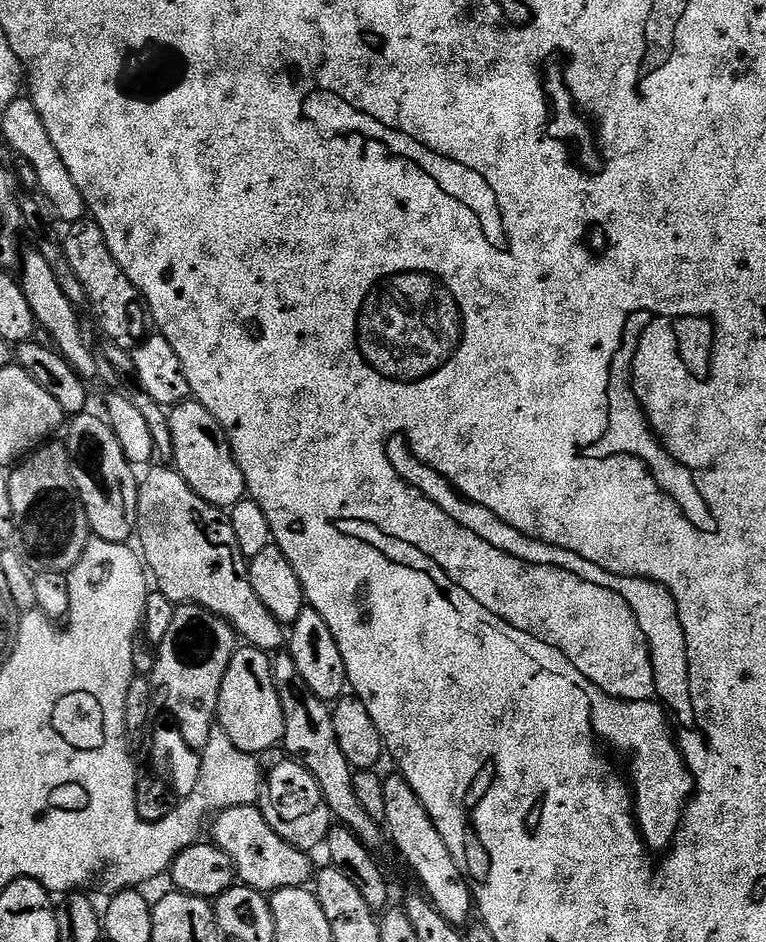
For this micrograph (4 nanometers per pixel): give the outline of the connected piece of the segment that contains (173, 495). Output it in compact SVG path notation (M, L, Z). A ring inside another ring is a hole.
M154 467L147 469L149 472L142 476L138 484L135 539L140 540L142 559L155 587L177 606L199 604L215 616L222 617L245 645L269 654L281 651L286 644L285 625L279 624L274 614L270 614L270 610L262 606L262 598L254 594L254 586L250 586L248 577L248 560L239 549L234 536L234 526L231 525L229 517L221 509L214 507L213 504L207 504L201 496L194 494L194 490L175 467Z

